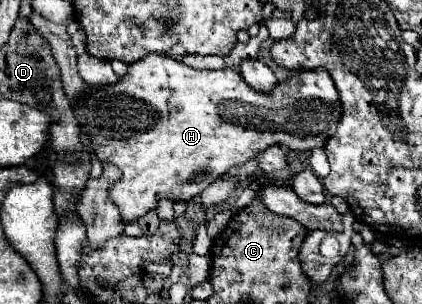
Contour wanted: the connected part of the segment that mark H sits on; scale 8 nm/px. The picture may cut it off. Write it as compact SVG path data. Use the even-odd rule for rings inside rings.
M147 54L145 58L129 64L129 72L123 74L123 76L119 76L115 84L107 84L107 86L99 86L99 88L91 88L89 86L89 92L81 94L81 98L75 102L73 112L75 112L75 116L79 120L81 132L85 132L89 136L89 148L97 156L97 160L101 164L113 164L113 166L117 166L121 170L121 180L117 180L117 182L113 182L109 186L109 198L119 208L121 222L129 224L129 222L135 222L137 218L145 216L147 212L157 210L159 200L171 200L171 202L189 202L189 200L193 200L217 176L225 174L233 166L239 166L239 164L255 158L259 152L267 150L273 144L285 144L291 150L313 150L317 146L325 146L327 138L331 138L331 134L335 134L335 128L339 124L341 102L339 102L337 88L335 88L331 76L325 70L309 70L309 72L297 74L297 76L293 76L293 78L277 84L271 94L263 94L263 92L253 90L241 78L241 74L235 72L235 70L231 70L231 68L225 68L225 70L195 70L195 68L185 66L183 62L179 62L175 58L167 58L167 56L161 56L161 54Z

